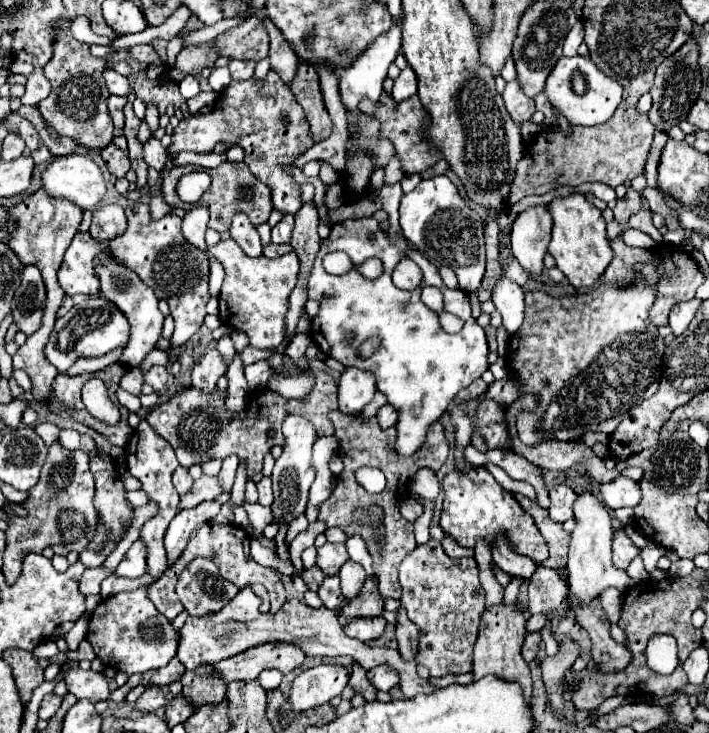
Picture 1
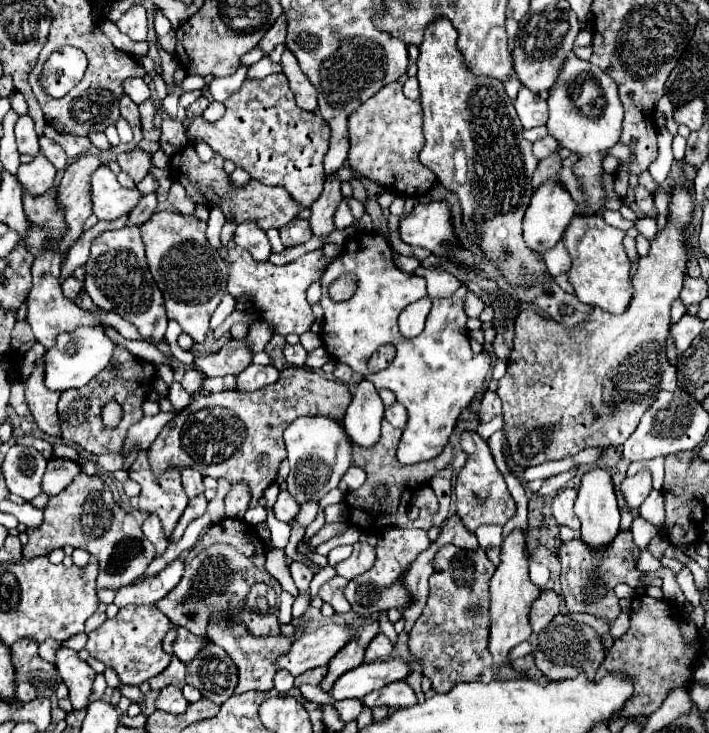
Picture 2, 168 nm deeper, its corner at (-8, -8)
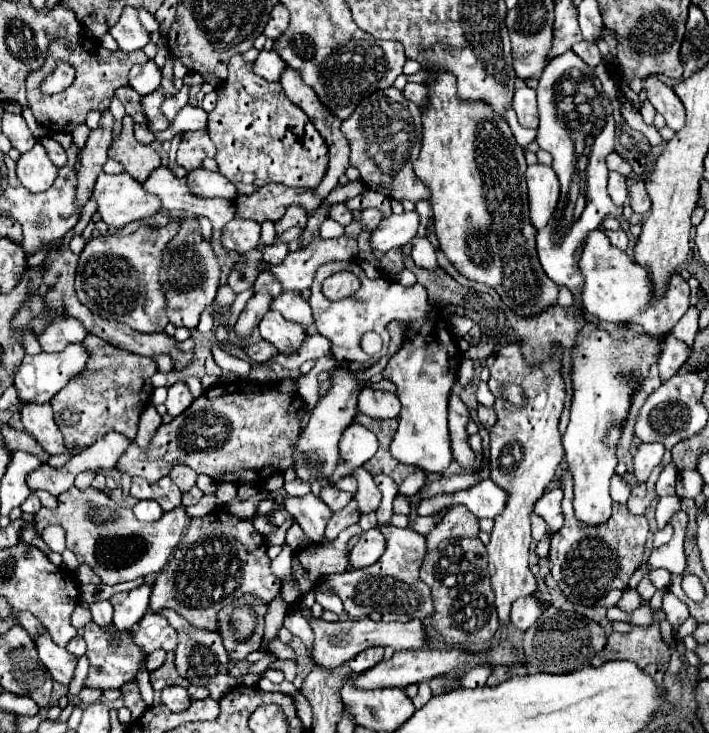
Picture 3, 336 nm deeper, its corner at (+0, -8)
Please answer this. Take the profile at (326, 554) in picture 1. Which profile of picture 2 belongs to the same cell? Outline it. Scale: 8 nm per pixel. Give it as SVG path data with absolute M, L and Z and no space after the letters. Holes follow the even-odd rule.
M356 542L352 556L336 566L336 574L344 576L346 580L352 580L354 576L370 570L374 562L376 562L376 548L364 542Z

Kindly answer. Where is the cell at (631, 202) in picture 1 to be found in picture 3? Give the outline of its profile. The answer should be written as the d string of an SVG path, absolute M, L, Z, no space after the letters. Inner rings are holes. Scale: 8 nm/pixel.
M636 180L630 184L630 206L638 214L646 214L650 210L650 196L642 180Z

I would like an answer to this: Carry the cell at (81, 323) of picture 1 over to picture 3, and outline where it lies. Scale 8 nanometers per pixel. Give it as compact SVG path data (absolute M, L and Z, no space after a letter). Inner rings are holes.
M82 342L68 344L62 352L54 352L54 354L40 352L36 356L24 356L22 366L18 368L16 380L14 380L22 402L48 402L48 400L52 400L52 396L56 392L60 392L70 382L70 378L76 378L82 374L82 370L88 364L88 356L90 354Z

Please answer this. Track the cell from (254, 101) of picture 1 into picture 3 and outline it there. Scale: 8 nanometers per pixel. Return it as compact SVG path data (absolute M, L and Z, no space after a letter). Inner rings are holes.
M234 56L228 68L228 78L216 86L216 108L208 114L208 136L218 150L214 158L220 174L236 186L238 194L254 192L270 182L318 188L328 164L328 146L310 118L286 98L278 82L256 76L242 56Z

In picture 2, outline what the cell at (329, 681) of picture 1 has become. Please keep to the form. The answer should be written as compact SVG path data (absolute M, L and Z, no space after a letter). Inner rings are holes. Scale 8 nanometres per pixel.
M388 658L378 660L370 664L362 664L344 676L340 676L330 690L330 696L334 700L346 700L346 698L362 698L372 690L380 690L382 686L390 682L404 680L412 672L410 662L404 658Z

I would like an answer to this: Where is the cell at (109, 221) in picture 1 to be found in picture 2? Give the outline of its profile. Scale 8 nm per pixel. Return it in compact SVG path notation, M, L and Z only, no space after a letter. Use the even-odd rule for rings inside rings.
M124 226L120 230L100 234L92 242L92 252L88 256L88 262L84 264L84 270L84 290L98 308L114 312L124 320L132 322L144 338L154 338L156 342L164 338L168 324L164 298L148 270L144 244L140 238L140 230L136 226Z

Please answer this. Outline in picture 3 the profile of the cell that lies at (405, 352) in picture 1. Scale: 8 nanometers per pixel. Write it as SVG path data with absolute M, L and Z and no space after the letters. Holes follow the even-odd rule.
M358 260L332 262L318 268L316 278L312 282L312 296L308 302L312 306L314 324L318 332L332 342L332 356L340 366L352 370L368 368L388 354L390 342L390 336L386 332L388 322L398 320L400 324L406 326L400 350L394 356L390 356L388 366L382 370L384 378L396 384L396 396L402 402L398 430L390 444L390 452L402 464L414 464L426 472L444 472L452 462L446 412L452 388L458 382L462 354L458 352L456 338L452 336L450 326L442 312L436 306L428 304L426 288L422 288L422 284L406 288L388 278L368 278L366 272L360 268ZM340 270L354 272L360 278L362 286L350 298L330 302L322 296L322 280ZM366 332L378 332L382 336L384 346L376 356L368 356L360 346L360 340Z

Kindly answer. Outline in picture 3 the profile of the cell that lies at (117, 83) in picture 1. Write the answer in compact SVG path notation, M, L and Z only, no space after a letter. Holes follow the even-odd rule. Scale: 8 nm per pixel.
M150 60L142 66L134 66L130 70L130 76L128 76L128 84L130 88L134 88L138 94L150 94L154 90L158 90L160 86L160 80L162 80L162 74L160 74L160 68Z

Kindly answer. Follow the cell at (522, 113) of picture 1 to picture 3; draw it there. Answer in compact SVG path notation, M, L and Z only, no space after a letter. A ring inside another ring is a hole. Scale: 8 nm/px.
M520 86L514 92L512 106L518 114L518 122L524 128L536 128L538 126L538 106L536 106L536 92L528 86Z

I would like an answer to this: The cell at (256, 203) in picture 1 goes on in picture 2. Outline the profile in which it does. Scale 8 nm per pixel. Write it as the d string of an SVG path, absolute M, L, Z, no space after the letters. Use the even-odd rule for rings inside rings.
M190 144L184 146L182 150L178 150L170 160L170 170L174 170L174 180L178 180L186 188L188 196L196 204L206 202L208 208L218 204L222 208L222 212L226 216L232 216L238 224L256 222L262 230L282 228L284 224L294 220L304 210L304 206L298 204L282 186L264 186L258 180L250 180L244 188L232 188L230 178L222 166L224 166L224 158L220 154L214 154L214 158L210 162L200 162L194 146L190 146Z

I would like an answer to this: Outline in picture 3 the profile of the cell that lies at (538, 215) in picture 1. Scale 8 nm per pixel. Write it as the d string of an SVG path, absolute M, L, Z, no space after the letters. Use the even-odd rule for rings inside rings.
M532 164L526 170L526 182L528 182L528 206L530 206L530 222L536 230L542 230L550 216L554 214L554 208L560 198L560 184L556 178L556 172L550 166Z

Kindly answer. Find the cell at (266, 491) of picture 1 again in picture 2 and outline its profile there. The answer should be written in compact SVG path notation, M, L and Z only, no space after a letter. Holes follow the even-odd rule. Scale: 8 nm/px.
M282 490L280 496L278 496L278 500L276 500L276 504L274 504L276 518L282 520L282 522L290 522L298 514L298 510L300 510L298 502L286 490Z

